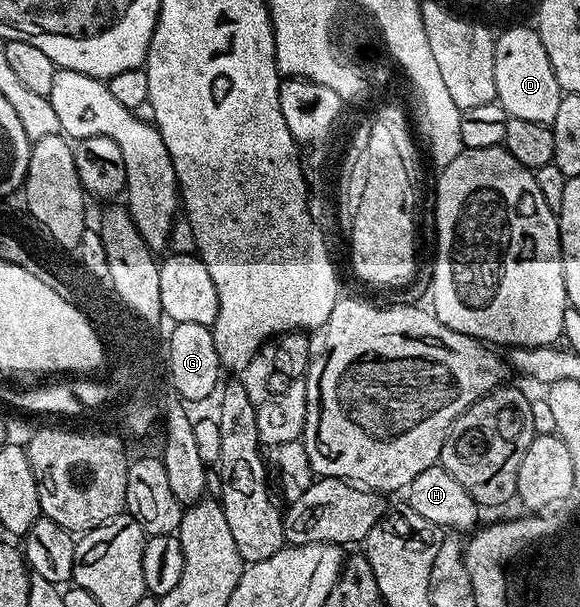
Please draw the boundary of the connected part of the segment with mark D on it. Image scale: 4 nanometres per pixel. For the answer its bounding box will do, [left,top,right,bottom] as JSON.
[494,25,562,125]

